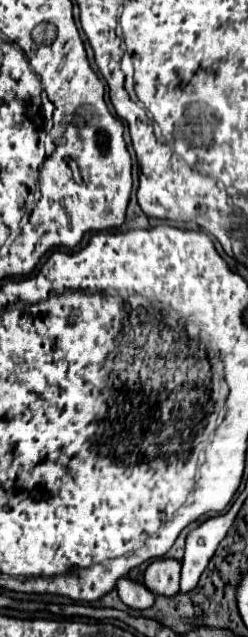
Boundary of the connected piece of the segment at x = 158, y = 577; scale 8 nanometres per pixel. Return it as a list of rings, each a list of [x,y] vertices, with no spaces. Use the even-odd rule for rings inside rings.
[[[171,558],[153,560],[145,572],[145,586],[155,596],[175,596],[179,592],[179,572],[181,564]]]

